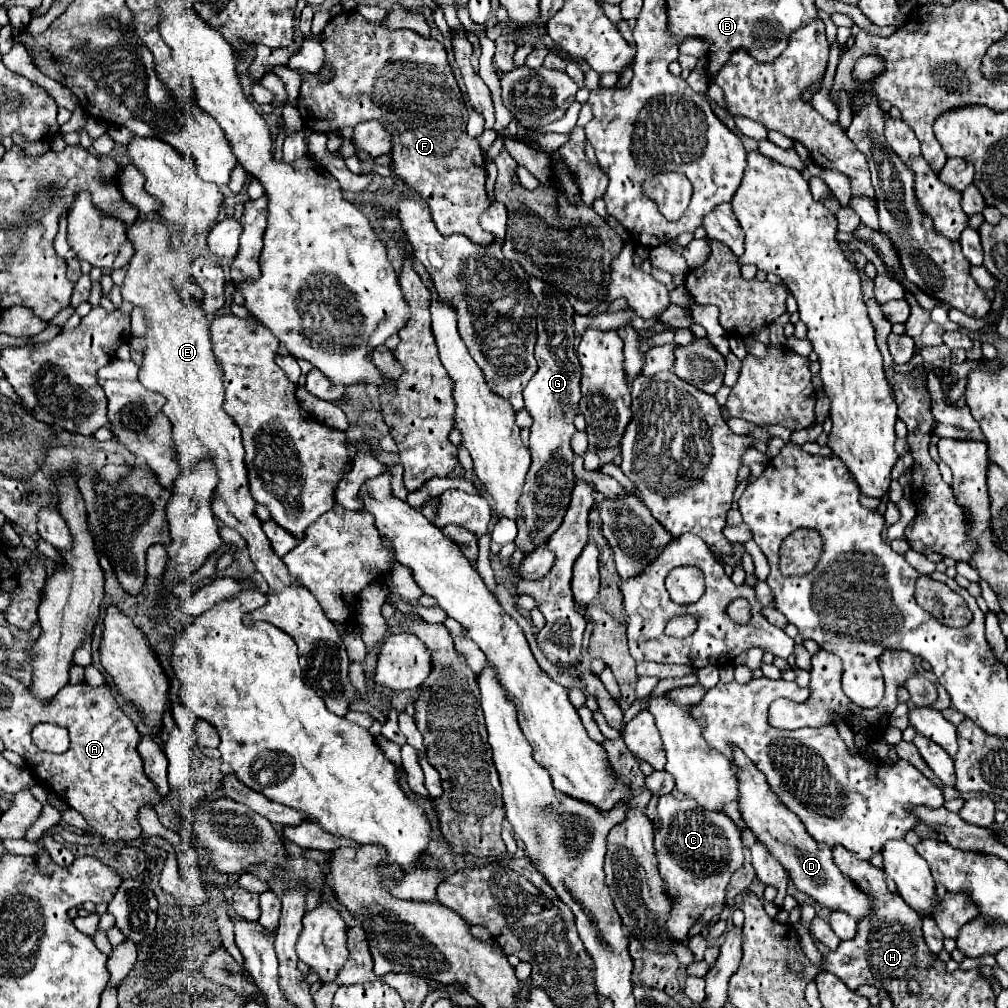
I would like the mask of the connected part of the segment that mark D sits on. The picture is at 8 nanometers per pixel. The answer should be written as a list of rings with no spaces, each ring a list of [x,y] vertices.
[[[733,748],[733,764],[731,764],[737,784],[739,784],[739,798],[737,798],[737,810],[741,812],[743,822],[747,828],[755,834],[759,842],[767,846],[767,850],[781,862],[781,866],[789,872],[789,878],[793,880],[795,888],[815,902],[827,906],[829,910],[841,910],[851,914],[855,920],[861,920],[871,914],[873,902],[865,892],[861,892],[849,878],[845,878],[839,868],[833,862],[831,848],[825,844],[815,842],[801,820],[787,810],[779,798],[769,790],[769,784],[765,776],[749,762],[749,758],[743,754],[743,750]]]

